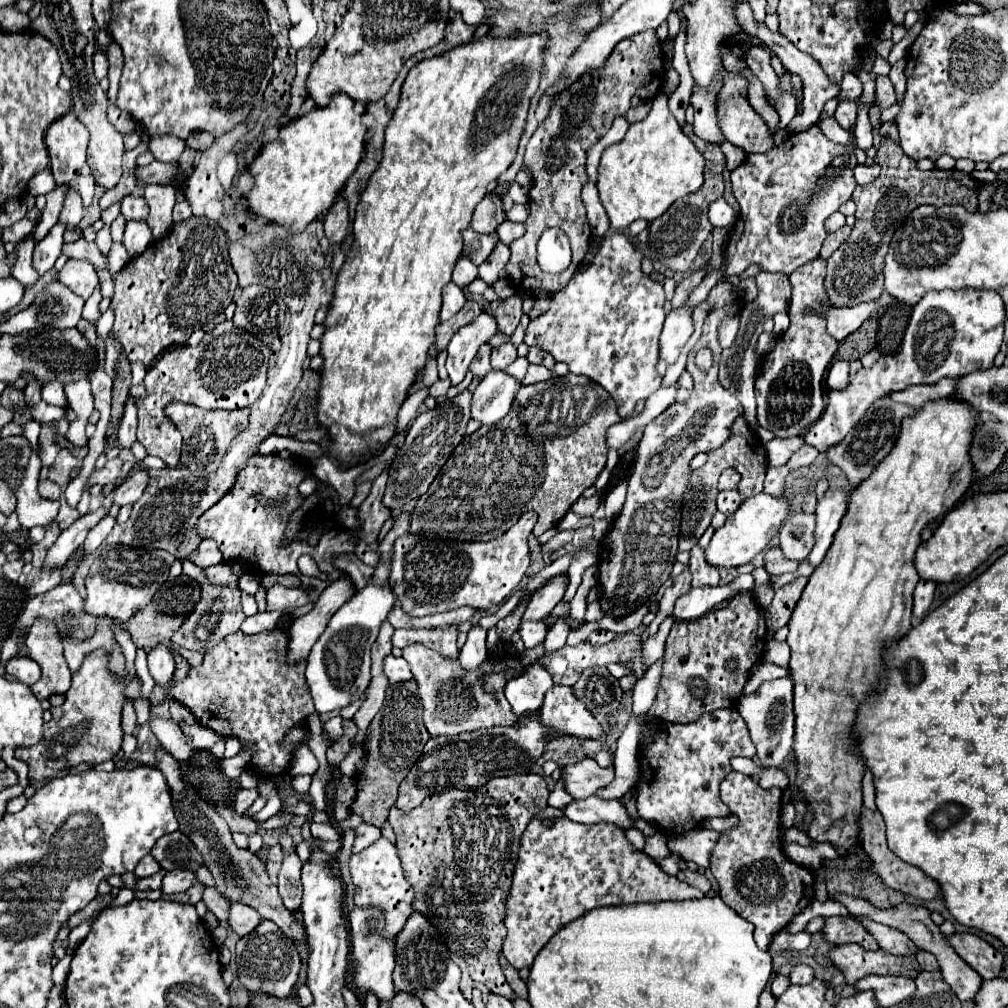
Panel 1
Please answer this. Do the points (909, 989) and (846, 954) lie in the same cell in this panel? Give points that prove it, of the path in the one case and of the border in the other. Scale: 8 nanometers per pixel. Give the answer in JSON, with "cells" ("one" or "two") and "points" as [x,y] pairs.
{"cells":"two","points":[[854,985],[855,983],[859,982],[859,979],[864,979],[866,976],[872,974],[884,976],[905,976],[915,979]]}

